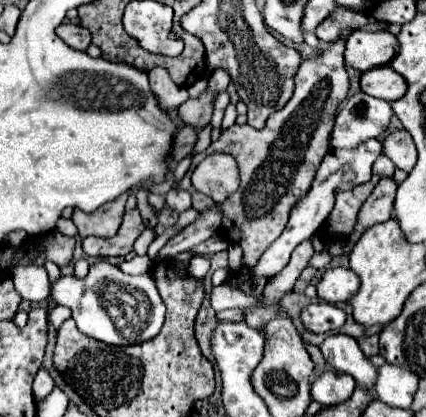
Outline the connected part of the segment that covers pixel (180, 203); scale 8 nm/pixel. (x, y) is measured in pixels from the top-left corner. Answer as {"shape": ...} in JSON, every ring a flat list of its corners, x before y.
{"shape":[[171,188,165,196,167,204,177,210,177,212,183,212,187,208,191,208,191,194,187,190,177,190,177,188]]}

